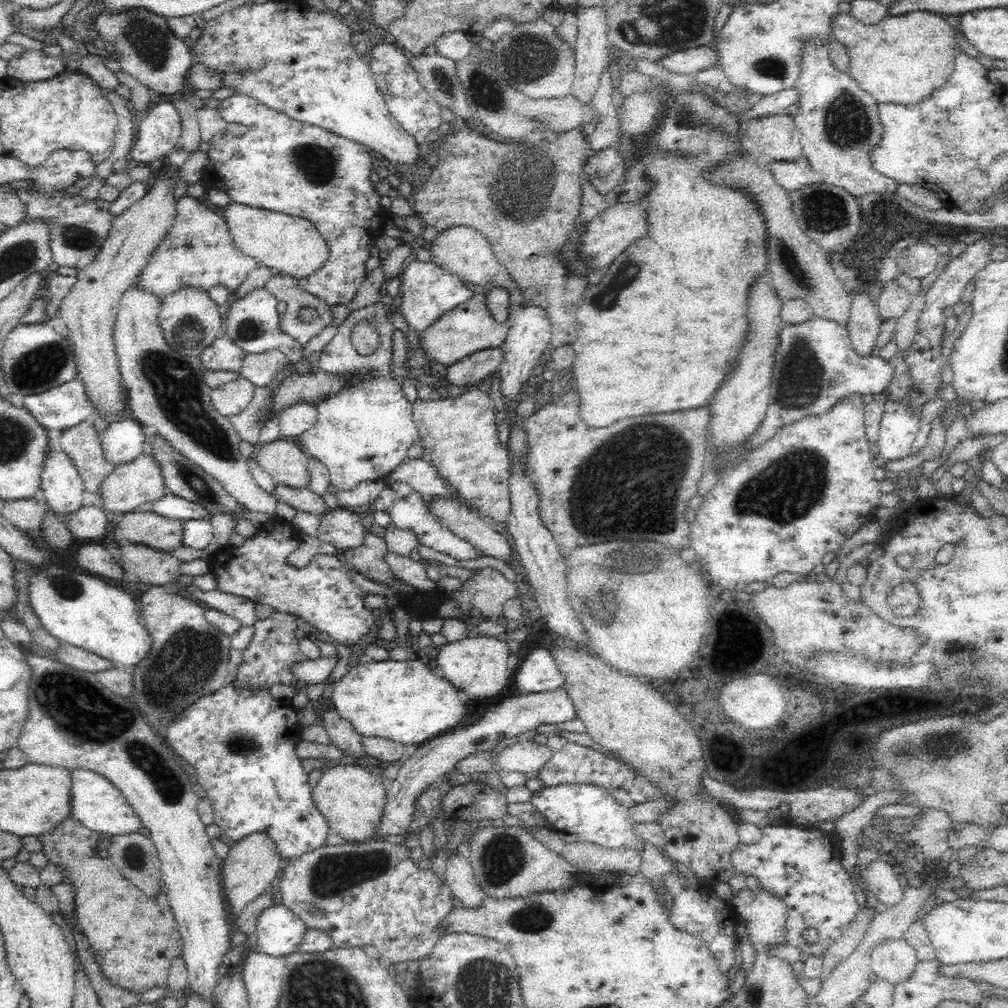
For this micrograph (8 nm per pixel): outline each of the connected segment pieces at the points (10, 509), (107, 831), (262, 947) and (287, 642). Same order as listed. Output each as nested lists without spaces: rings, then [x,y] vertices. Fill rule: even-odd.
[[[35,499],[6,501],[1,515],[25,534],[41,528],[47,506]]]
[[[88,769],[69,771],[69,811],[82,826],[109,838],[142,831],[139,818],[132,812],[127,800],[118,792],[109,780]]]
[[[270,905],[257,916],[254,934],[258,952],[285,958],[296,950],[306,925],[287,906]]]
[[[272,612],[264,620],[254,622],[254,636],[242,651],[242,660],[235,668],[235,674],[229,682],[240,693],[260,693],[269,691],[274,684],[284,684],[295,688],[298,684],[292,675],[292,666],[306,660],[306,655],[298,648],[294,631],[297,628],[296,617],[287,613]]]

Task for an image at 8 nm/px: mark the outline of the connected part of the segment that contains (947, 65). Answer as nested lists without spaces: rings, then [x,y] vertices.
[[[913,10],[865,25],[850,13],[838,12],[829,22],[832,40],[843,44],[847,50],[850,78],[870,94],[876,104],[892,102],[916,106],[942,89],[954,73],[957,46],[954,28],[945,16]]]

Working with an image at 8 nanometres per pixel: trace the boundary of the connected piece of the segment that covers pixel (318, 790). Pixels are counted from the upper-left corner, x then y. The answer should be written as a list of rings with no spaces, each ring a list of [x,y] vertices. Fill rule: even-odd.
[[[336,765],[326,769],[311,788],[311,797],[324,815],[329,832],[339,834],[347,841],[365,841],[372,838],[380,822],[387,799],[387,784],[371,769],[353,765]]]

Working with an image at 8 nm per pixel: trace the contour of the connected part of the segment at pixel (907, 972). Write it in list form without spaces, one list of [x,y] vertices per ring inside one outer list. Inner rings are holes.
[[[905,939],[894,940],[875,950],[871,959],[872,975],[893,985],[900,984],[910,980],[919,961],[916,950]]]

